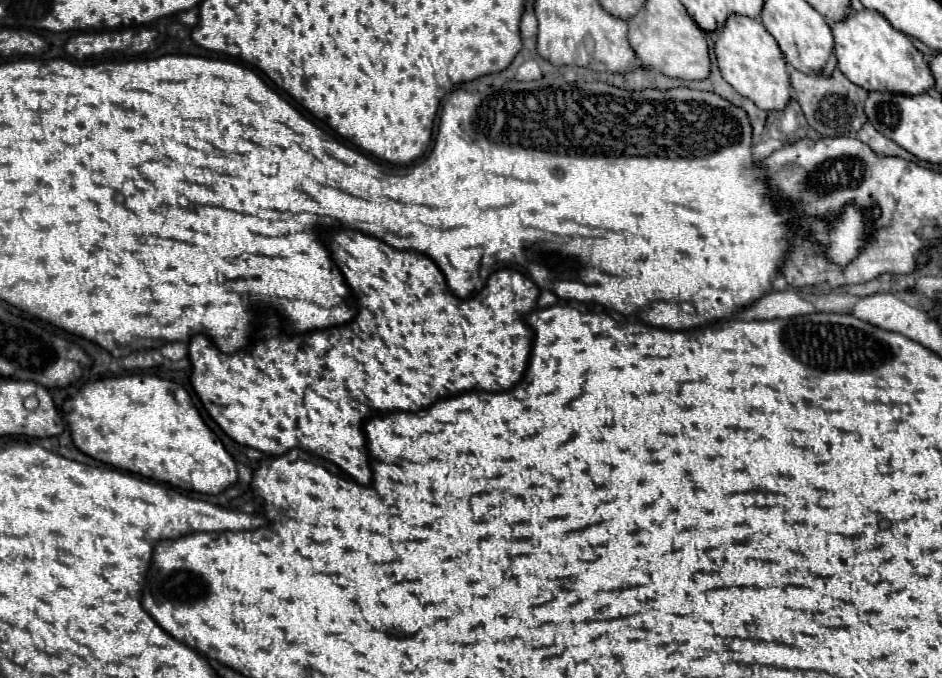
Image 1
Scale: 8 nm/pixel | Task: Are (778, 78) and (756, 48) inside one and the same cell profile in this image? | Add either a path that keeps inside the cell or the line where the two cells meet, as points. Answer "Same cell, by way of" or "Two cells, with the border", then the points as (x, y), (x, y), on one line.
Same cell, by way of (761, 65)

